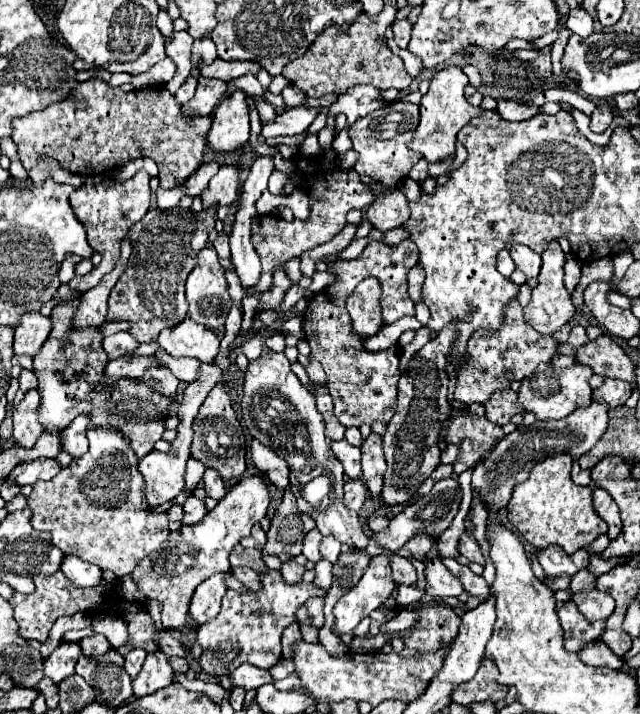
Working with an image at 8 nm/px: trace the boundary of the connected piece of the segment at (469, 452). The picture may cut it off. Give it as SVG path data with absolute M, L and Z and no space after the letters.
M470 405L462 409L456 417L450 417L444 441L460 449L458 459L454 461L454 473L462 473L474 467L482 453L486 453L496 439L502 439L502 427L490 423L484 417L484 405Z

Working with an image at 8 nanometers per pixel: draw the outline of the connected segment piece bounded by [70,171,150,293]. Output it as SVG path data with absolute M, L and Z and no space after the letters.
M138 171L132 179L120 183L120 181L112 181L112 179L104 179L100 183L84 183L80 189L76 189L72 195L70 195L70 203L72 203L72 209L76 213L76 217L80 219L80 223L84 225L86 229L86 235L88 235L88 243L90 247L100 253L102 257L102 263L98 267L94 267L88 275L82 275L82 277L74 277L70 281L70 285L84 293L88 291L90 287L98 285L100 279L114 269L118 257L120 257L120 241L126 237L128 229L132 227L132 223L140 221L144 217L144 213L148 211L150 207L150 185L148 185L150 177L146 171Z

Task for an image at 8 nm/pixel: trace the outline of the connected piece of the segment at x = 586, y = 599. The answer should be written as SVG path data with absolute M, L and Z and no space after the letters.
M592 589L588 593L576 593L574 601L578 603L580 613L588 617L588 621L608 619L614 609L612 597L608 597L608 593L600 593L598 589Z

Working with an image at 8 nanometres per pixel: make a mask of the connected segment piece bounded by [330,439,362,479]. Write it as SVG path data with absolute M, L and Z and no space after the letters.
M346 439L336 441L330 447L332 447L334 455L338 457L338 461L344 465L344 473L350 479L358 479L362 475L362 469L360 469L360 449L352 447Z

